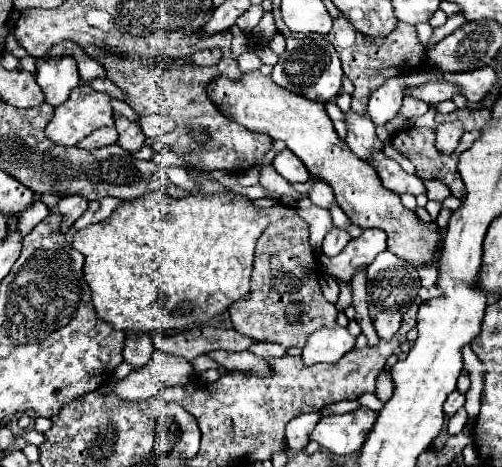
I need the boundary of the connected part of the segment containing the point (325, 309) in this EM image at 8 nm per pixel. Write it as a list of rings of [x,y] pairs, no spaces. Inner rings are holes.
[[[277,202],[275,206],[261,208],[261,210],[269,218],[269,226],[263,230],[261,238],[257,240],[249,296],[237,300],[229,308],[231,322],[237,332],[243,332],[255,340],[277,342],[285,348],[291,346],[303,348],[311,332],[315,332],[321,326],[337,324],[337,308],[323,298],[319,286],[321,270],[317,264],[317,256],[309,244],[309,226],[297,214],[295,206],[283,206],[281,202]],[[293,300],[301,300],[305,308],[303,308],[301,322],[291,326],[283,316],[287,304]]]

